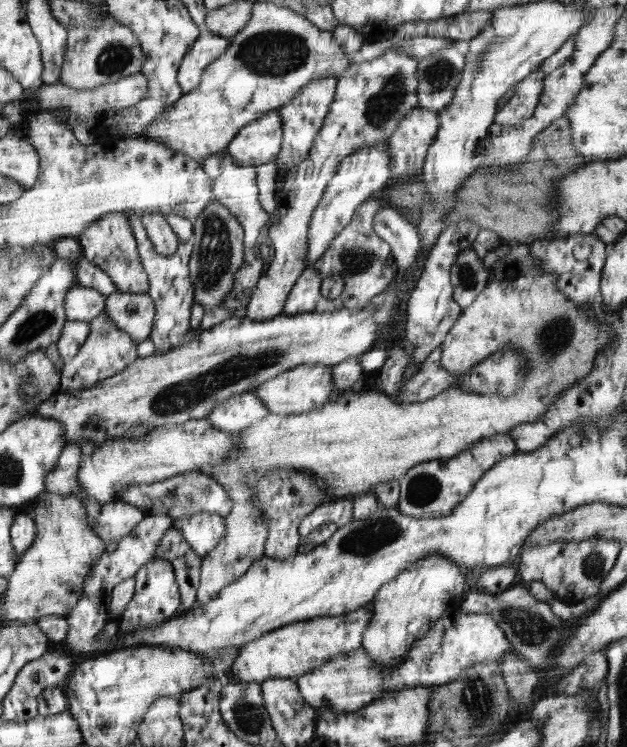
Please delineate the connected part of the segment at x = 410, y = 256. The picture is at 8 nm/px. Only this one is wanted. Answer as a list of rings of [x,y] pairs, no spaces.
[[[386,207],[374,216],[374,232],[391,246],[400,271],[416,266],[421,238],[400,207]]]

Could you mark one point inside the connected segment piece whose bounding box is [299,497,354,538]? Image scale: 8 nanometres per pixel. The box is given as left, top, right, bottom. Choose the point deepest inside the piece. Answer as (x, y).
(340, 510)

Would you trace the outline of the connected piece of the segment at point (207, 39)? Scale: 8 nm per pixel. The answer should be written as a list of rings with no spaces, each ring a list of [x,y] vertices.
[[[200,27],[200,36],[193,48],[181,62],[177,78],[185,93],[192,92],[201,82],[205,69],[212,65],[221,54],[229,50],[231,38],[214,34],[208,27]]]

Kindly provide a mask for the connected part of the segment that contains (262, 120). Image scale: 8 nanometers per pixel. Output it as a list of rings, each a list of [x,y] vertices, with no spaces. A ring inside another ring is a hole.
[[[277,110],[264,113],[238,131],[229,142],[228,154],[238,166],[254,166],[272,163],[281,153],[284,144],[283,120]]]

